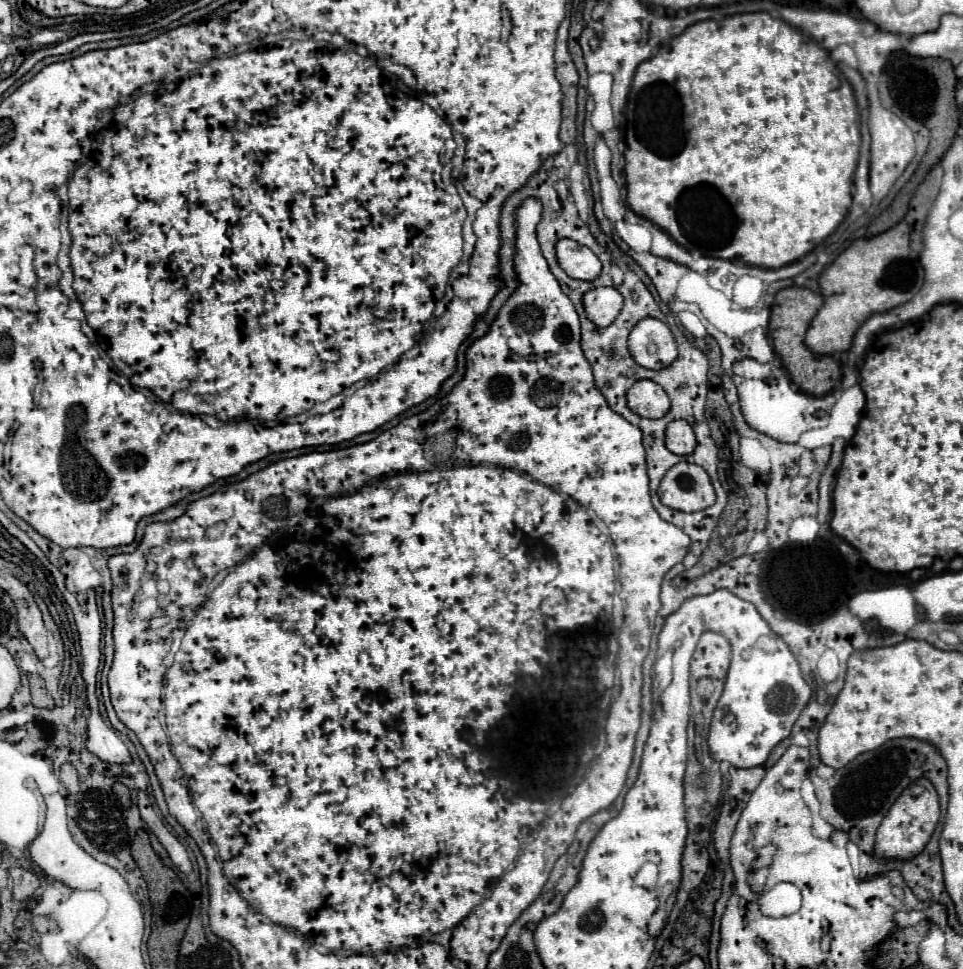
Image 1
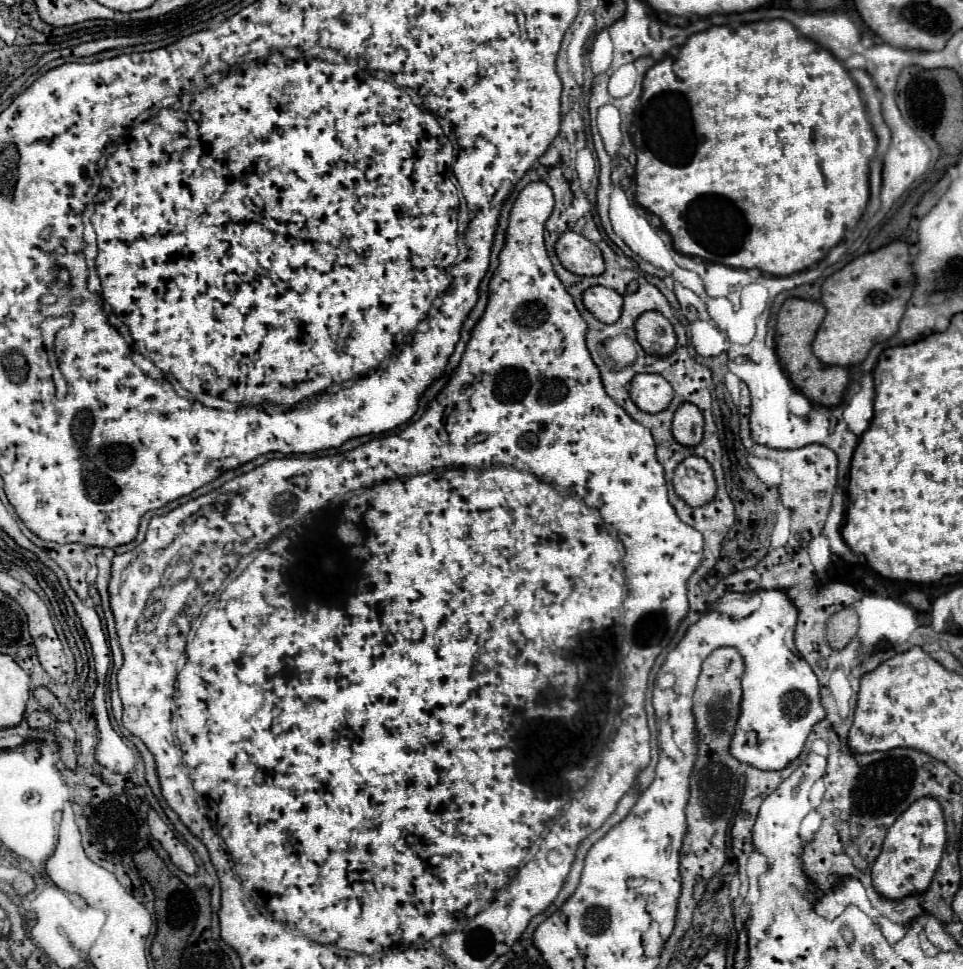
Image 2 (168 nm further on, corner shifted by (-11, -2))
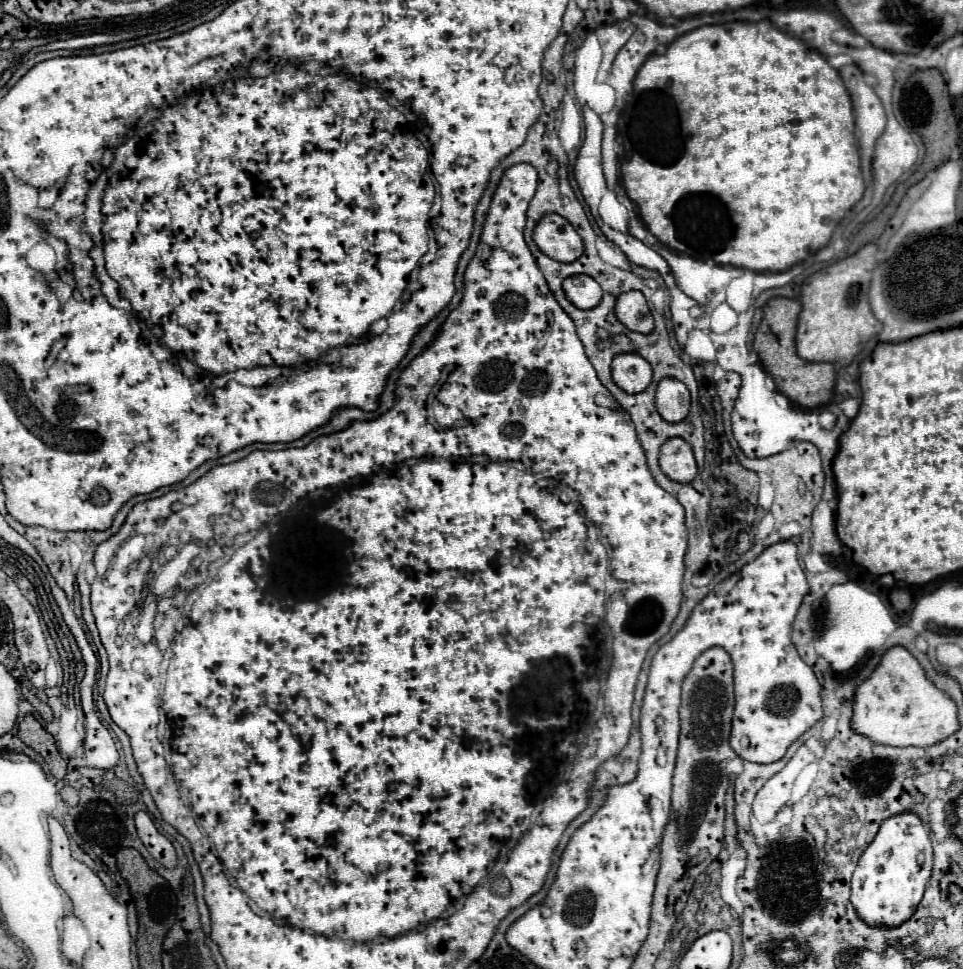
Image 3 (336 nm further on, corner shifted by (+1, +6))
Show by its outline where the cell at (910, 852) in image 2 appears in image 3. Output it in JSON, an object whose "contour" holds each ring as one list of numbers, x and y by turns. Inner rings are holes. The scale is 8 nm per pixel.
{"contour":[[904,811,882,821,874,841,864,849,852,875,850,901,868,925,894,927,910,919,918,907,932,869,932,841,922,819]]}

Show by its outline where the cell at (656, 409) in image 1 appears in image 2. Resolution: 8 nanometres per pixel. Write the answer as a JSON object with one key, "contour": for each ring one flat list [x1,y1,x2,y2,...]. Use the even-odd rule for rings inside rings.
{"contour":[[638,373,630,381,632,401,646,413,660,413,672,401,672,385,656,373]]}

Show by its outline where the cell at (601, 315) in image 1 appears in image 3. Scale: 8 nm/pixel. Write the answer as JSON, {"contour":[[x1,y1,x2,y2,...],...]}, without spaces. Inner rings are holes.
{"contour":[[574,275,564,281,566,297,578,309,594,309,602,299,602,287,588,275]]}

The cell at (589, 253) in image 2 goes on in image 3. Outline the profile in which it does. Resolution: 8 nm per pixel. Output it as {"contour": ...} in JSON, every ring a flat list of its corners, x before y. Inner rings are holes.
{"contour":[[556,213,538,221,534,229,534,241,544,255,560,263,574,263,584,255,584,243,576,229]]}

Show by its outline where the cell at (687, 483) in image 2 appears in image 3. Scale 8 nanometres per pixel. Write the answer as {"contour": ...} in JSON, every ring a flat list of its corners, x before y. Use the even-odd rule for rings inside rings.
{"contour":[[678,437,666,441,660,449,660,469,676,483,692,483,698,467,690,445]]}

